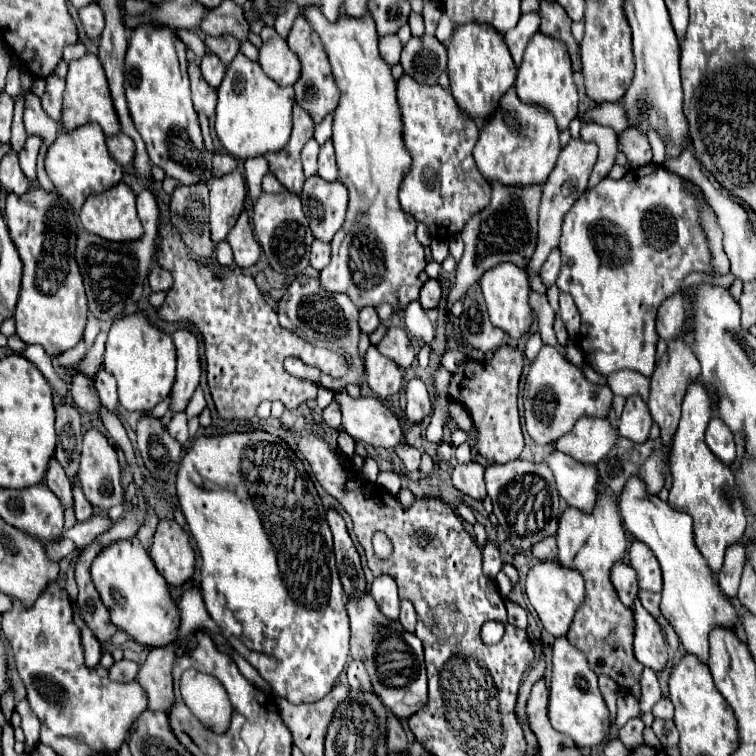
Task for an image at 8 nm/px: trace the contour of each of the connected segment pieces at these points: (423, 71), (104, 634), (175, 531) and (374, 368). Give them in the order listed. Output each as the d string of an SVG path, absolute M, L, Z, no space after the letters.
M430 34L410 38L408 44L402 48L400 64L404 72L410 74L416 82L432 86L446 70L446 46Z
M90 544L88 548L82 550L82 554L76 562L76 584L78 584L76 604L80 608L82 620L92 630L92 634L98 640L106 640L116 634L116 626L110 622L108 608L104 608L100 594L96 592L94 582L90 578L90 564L100 550L102 550L102 544Z
M160 520L158 522L154 542L150 548L150 558L154 560L154 566L158 568L158 572L164 576L164 580L170 586L186 584L196 570L196 550L192 548L190 534L176 520Z
M374 346L368 348L364 358L364 376L366 384L382 400L394 396L402 388L402 372L394 360L382 356Z

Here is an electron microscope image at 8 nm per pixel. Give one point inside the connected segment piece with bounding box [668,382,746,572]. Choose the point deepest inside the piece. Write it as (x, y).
(698, 478)

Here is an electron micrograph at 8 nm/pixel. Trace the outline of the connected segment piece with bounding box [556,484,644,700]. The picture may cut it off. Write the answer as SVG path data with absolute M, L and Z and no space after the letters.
M600 484L598 504L592 514L576 512L576 508L566 508L558 526L558 564L564 568L578 570L586 584L584 604L578 608L572 628L568 632L570 644L582 650L592 664L592 670L600 676L612 678L618 688L630 692L636 700L640 700L640 674L644 666L634 658L632 640L634 640L634 614L630 608L620 604L616 590L612 586L610 574L614 564L622 562L626 556L626 534L620 520L618 504L612 504L608 496L604 496L604 488Z

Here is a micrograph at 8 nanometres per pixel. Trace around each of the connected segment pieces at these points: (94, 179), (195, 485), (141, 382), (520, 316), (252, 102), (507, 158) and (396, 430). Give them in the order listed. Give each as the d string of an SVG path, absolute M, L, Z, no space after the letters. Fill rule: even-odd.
M84 124L72 132L60 132L46 154L44 168L58 194L70 202L72 210L80 210L88 196L100 194L122 180L122 166L108 152L106 136L100 132L98 124Z
M256 430L246 434L224 434L224 436L212 436L212 438L198 438L190 452L182 458L178 476L176 476L176 490L180 508L186 516L188 528L192 538L196 540L196 548L200 552L200 576L202 576L202 598L206 604L208 614L212 620L222 628L222 634L232 644L242 644L236 650L260 672L260 676L270 684L274 696L286 698L292 704L304 704L304 702L316 702L324 698L324 694L334 686L338 676L344 672L344 666L348 662L350 652L350 628L348 628L348 614L346 614L346 596L340 588L340 576L336 572L336 560L332 550L332 532L326 522L326 510L322 506L322 500L314 488L314 482L304 470L304 464L296 456L296 452L280 438ZM272 532L280 532L280 554L272 542Z
M130 314L114 320L106 340L104 368L118 382L118 398L122 408L128 412L146 414L164 398L168 398L172 390L176 374L176 350L172 338L164 334L162 342L162 332L152 326L144 314Z
M498 264L496 268L488 270L482 280L482 294L486 298L486 306L488 306L488 314L490 314L490 320L494 326L498 326L500 330L504 330L510 338L518 340L520 336L524 336L530 326L532 326L532 320L534 320L534 312L528 304L528 278L526 274L516 268L516 264Z
M238 54L226 70L226 76L218 88L216 106L216 134L222 146L234 158L254 158L268 152L278 152L286 146L292 130L292 106L294 88L282 88L272 78L268 78L258 62L248 60Z
M514 88L504 94L496 116L484 124L480 138L474 146L474 160L488 182L500 182L504 186L542 186L560 154L558 126L550 112L524 104L518 100Z
M346 390L334 392L342 412L342 428L356 440L392 450L402 440L402 428L390 408L374 396L352 398Z

